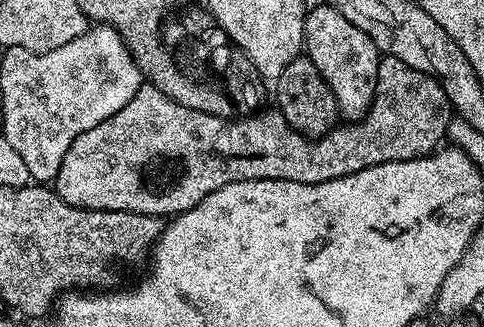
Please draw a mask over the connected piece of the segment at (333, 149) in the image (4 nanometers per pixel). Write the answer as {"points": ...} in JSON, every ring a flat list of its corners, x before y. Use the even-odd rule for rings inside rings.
{"points":[[385,56,381,59,379,76,377,77,377,91,375,92,369,111,358,122,338,124,316,140,305,138,295,128,291,128,291,124,287,124,287,120,281,115,281,111,276,108,270,108,270,110,265,108,258,113,242,117,240,120,230,120,220,118,219,116,211,116,207,112,183,108,183,104,175,104,175,100,163,96,163,92,159,92,159,88,155,88,151,84,142,84,136,96,127,104,123,104,123,108,119,108,119,112,115,112,115,116,103,120,103,124,95,124,95,128,87,128,87,132,83,132,83,136,76,138,71,144,71,148,67,148,67,156,63,156,63,160,59,164,59,172,55,179,55,189,57,195,64,202,71,204,75,208,87,208,88,210,126,210,127,212,135,212,136,214,155,214,158,216,169,214,168,216,176,216,182,214,185,210,190,210,195,204,199,204,199,200,203,200,203,196,207,196,211,192,215,192,232,182,259,180,260,178,281,178,283,180,298,182,299,184,319,184,320,182,330,182,336,178,354,174,363,168,378,166,384,162,426,158,426,156,432,154,434,150,438,149,446,141,450,121,451,107,441,84,433,79,431,75,419,72,415,68,411,68,411,64,403,64,403,60,392,56]]}

